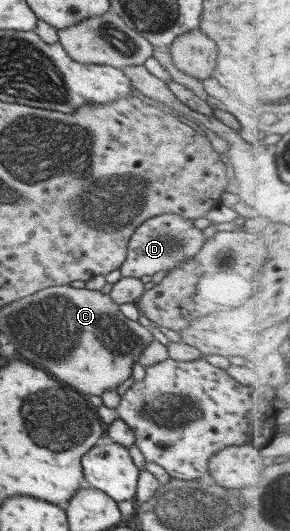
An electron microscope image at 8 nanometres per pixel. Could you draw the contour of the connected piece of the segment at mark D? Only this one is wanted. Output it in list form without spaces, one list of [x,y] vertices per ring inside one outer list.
[[[169,212],[150,217],[139,224],[130,235],[126,246],[125,260],[118,270],[124,278],[151,276],[157,271],[168,272],[177,267],[179,263],[190,260],[197,254],[204,241],[201,230],[195,229],[191,218]]]

